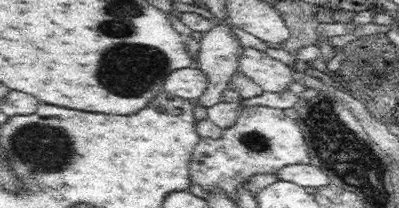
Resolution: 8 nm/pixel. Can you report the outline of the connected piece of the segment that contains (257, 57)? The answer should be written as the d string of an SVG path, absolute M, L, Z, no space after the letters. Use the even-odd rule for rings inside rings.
M244 47L244 52L240 54L238 62L238 70L259 84L263 92L284 92L294 82L294 69L277 59L271 58L266 51Z

